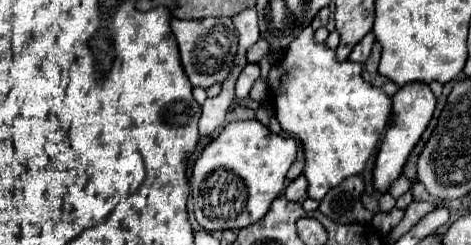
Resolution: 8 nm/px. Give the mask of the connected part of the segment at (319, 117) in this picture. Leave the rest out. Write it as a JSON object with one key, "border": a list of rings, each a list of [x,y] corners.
{"border":[[[305,27],[287,47],[285,57],[277,67],[269,71],[269,85],[273,91],[273,105],[275,115],[281,123],[281,127],[291,133],[299,135],[305,149],[305,177],[309,181],[309,197],[321,201],[325,193],[333,187],[337,187],[343,179],[349,175],[359,175],[367,161],[371,159],[373,151],[377,149],[391,111],[391,97],[387,97],[381,89],[373,87],[371,83],[365,83],[361,77],[361,63],[343,61],[339,63],[335,59],[335,51],[327,49],[325,43],[313,41],[313,29]]]}

